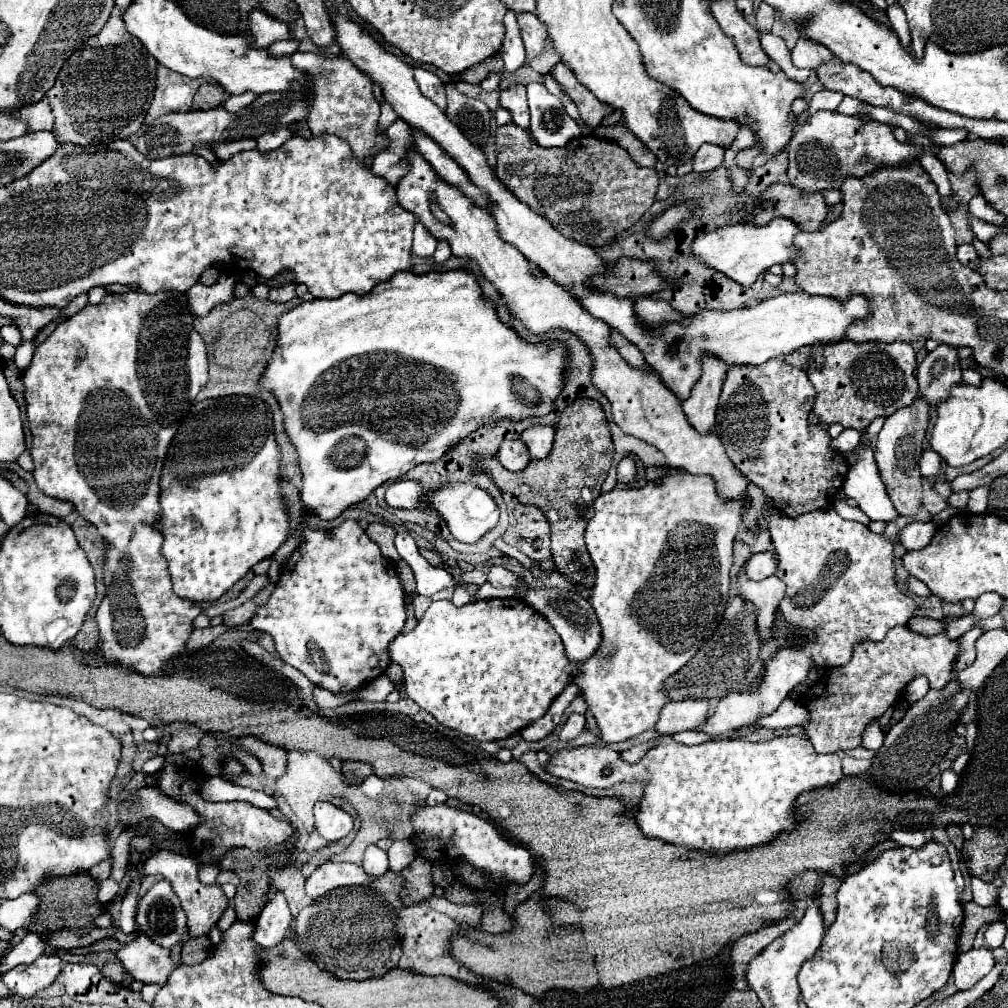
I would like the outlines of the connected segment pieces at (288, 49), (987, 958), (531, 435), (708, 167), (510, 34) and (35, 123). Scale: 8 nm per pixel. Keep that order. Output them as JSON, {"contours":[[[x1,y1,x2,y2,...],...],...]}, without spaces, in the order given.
{"contours":[[[291,39,291,41,277,41,277,43,273,43,267,51,269,51,269,53,275,53,277,57,281,57,283,53,287,53,287,55,295,53,295,49,297,49,297,39]],[[973,949,971,953,963,953,957,957,953,967,953,983,957,989,971,989,979,979,983,979,995,961,989,949]],[[531,425,521,433,521,441,527,445,531,459,547,457,553,447,555,429,551,425]],[[701,145,699,151,695,153,693,157,693,171,697,173,709,173,713,169,717,169,723,161,723,153,725,153,725,147,719,147,719,145]],[[509,11,503,23,507,27,507,35,501,45,501,57,505,61,507,71,517,71,525,63,525,45,523,45,523,39,521,39,521,33,515,21,515,13]],[[43,97,35,105,23,105,19,109,13,109,11,115,15,119,27,121,29,131,51,131,53,123,55,123,55,117,51,113,51,105,49,105,47,97]]]}

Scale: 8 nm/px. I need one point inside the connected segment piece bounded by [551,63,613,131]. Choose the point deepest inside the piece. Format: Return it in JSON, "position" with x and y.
{"position":[592,111]}

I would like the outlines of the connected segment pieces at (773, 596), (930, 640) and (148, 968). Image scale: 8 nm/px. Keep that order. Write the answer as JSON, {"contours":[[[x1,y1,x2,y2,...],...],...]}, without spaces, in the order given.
{"contours":[[[739,573,739,593,755,603,757,607,757,627,761,641,769,637,769,629,773,627,773,617,779,601,785,595,785,583,773,575,763,581,749,581,743,573]],[[896,626,879,643,863,641,855,645,853,657,845,667,831,669,831,675,813,683,805,697,805,707,811,711,811,723,805,731,817,753,837,753,861,745,865,725,881,717,887,707,905,691,907,683,917,675,927,675,929,687,943,689,953,677,953,659,957,643,947,639,945,633,923,637,911,633,907,626]],[[139,929,135,931,135,941,121,945,117,951,125,971,141,981,141,983,165,983,169,973,175,969,173,961,169,959,169,951,155,945,147,935]]]}

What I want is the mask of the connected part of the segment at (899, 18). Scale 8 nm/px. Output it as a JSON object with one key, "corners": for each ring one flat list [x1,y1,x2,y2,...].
{"corners":[[899,3,889,5,889,7,887,7,887,17,889,17,891,29,897,33,897,37,899,37,905,45,909,45,911,33,909,33,909,25,907,25,907,17,905,17,905,13,903,13,903,7,901,7]]}

